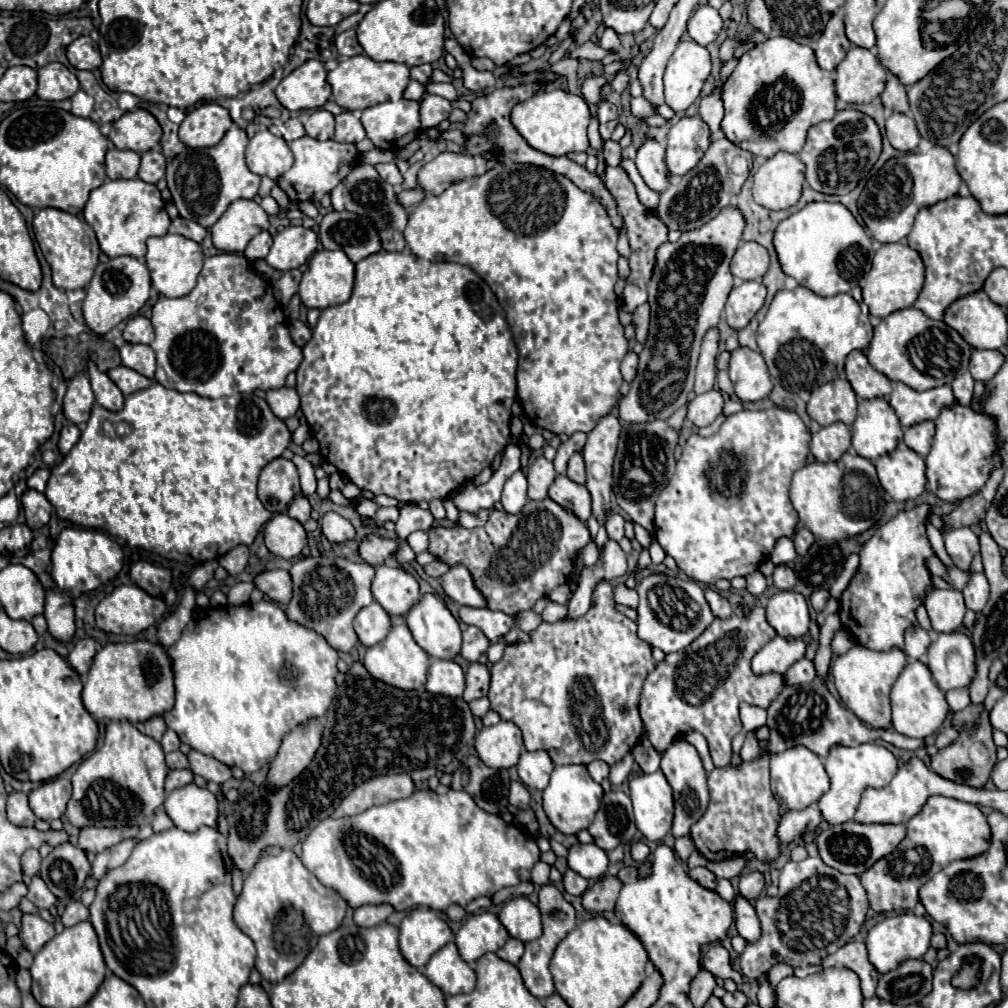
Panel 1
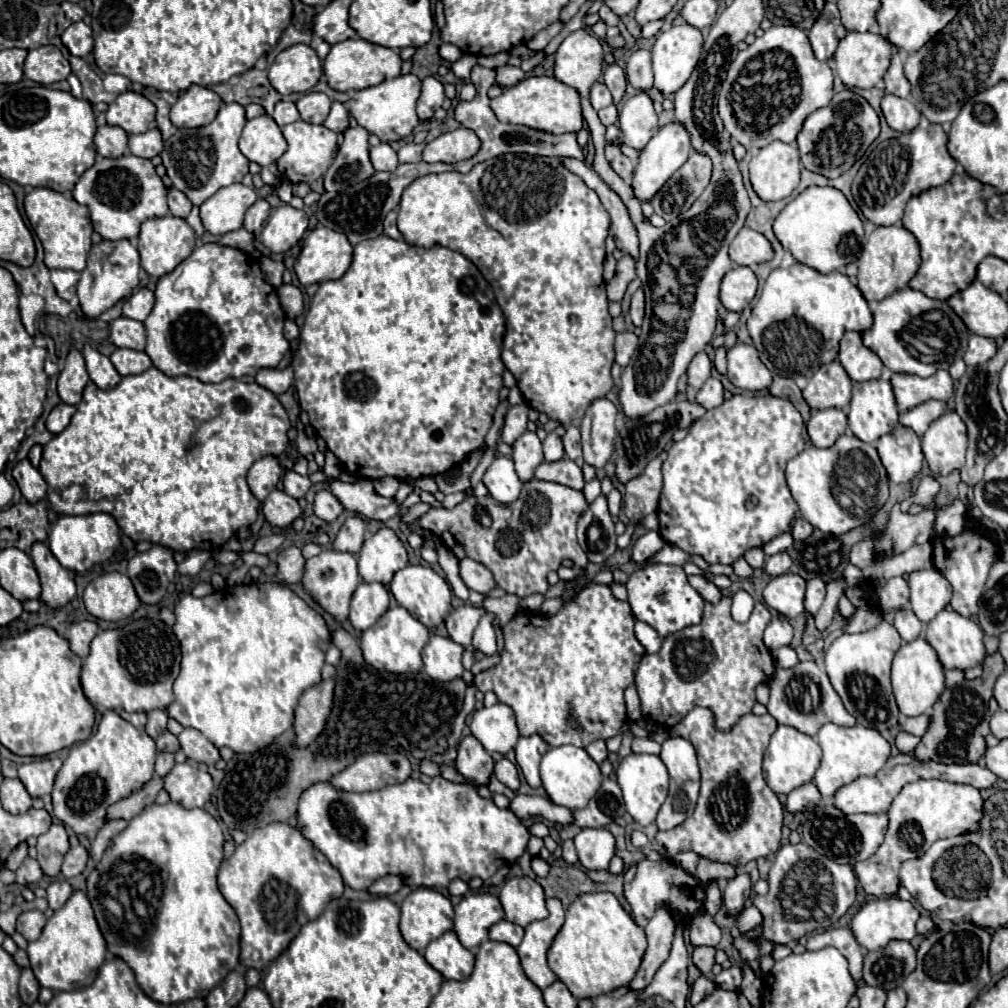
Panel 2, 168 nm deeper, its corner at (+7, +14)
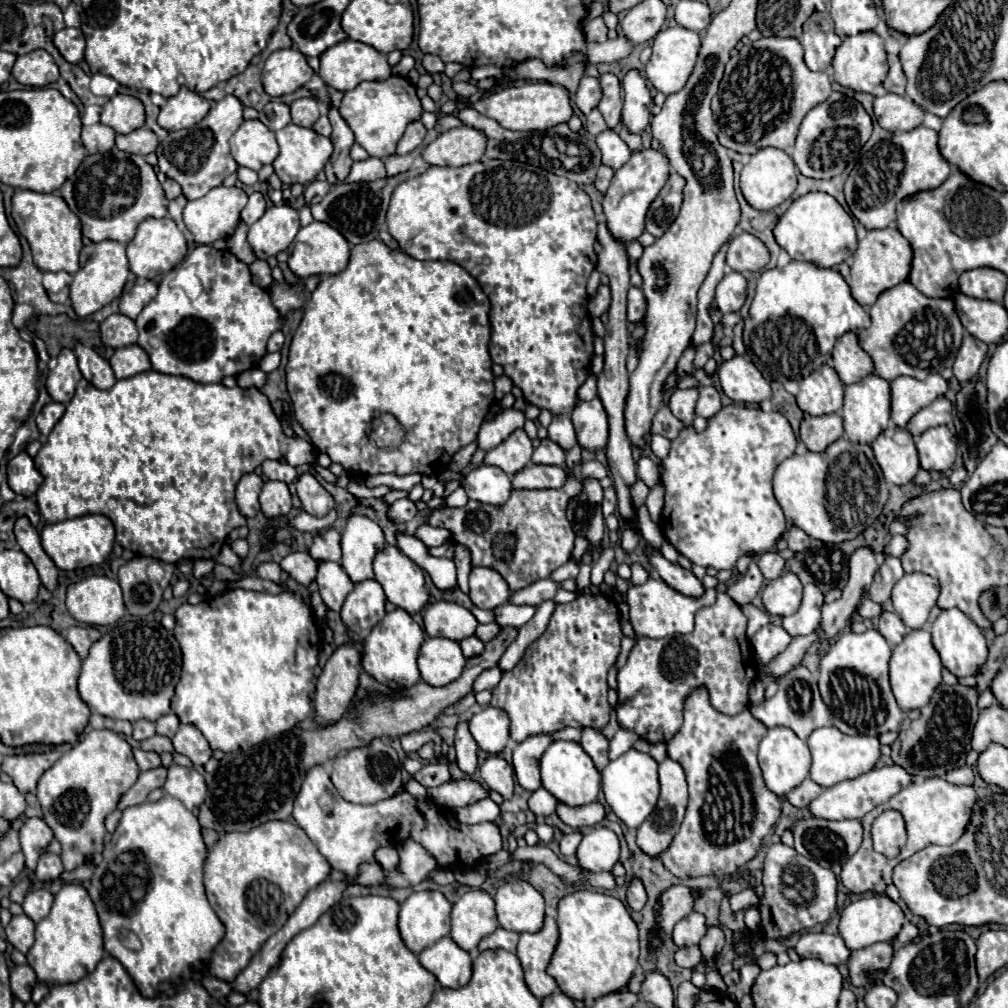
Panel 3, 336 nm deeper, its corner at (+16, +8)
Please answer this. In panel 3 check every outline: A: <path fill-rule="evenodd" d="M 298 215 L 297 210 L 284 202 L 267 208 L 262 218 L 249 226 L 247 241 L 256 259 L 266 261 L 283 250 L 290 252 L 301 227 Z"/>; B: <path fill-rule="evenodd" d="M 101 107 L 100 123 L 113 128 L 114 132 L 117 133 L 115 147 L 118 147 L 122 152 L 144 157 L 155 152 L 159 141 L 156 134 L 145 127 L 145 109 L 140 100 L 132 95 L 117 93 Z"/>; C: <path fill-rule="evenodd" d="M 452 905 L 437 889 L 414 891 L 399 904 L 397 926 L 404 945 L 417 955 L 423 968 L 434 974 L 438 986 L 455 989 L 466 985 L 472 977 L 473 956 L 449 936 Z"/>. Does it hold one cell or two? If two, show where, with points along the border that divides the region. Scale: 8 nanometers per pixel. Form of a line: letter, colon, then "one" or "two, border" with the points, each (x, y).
A: one
B: two, border (144, 127), (138, 127), (128, 133), (117, 134)
C: two, border (448, 936), (445, 935), (433, 944), (426, 946), (417, 955)

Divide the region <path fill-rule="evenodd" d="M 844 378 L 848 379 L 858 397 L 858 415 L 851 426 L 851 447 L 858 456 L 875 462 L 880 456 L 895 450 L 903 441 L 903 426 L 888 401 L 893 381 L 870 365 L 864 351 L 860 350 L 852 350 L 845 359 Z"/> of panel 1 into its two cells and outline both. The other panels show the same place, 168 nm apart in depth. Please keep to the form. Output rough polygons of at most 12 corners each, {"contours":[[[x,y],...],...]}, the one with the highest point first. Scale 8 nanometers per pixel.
{"contours":[[[860,350],[845,359],[844,378],[858,400],[888,398],[893,381]],[[888,398],[859,399],[851,447],[875,462],[903,441]]]}

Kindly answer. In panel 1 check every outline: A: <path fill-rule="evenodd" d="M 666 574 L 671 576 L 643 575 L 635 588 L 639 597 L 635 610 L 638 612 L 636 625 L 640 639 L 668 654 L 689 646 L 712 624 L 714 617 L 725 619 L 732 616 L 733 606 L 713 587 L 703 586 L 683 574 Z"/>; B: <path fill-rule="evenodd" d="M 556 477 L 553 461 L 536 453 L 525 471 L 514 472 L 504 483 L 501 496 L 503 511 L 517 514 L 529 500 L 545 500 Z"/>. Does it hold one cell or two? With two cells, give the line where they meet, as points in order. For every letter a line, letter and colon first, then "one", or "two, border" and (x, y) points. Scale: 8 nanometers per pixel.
A: two, border (705, 586), (704, 597), (715, 616)
B: two, border (524, 471), (526, 495), (529, 499)

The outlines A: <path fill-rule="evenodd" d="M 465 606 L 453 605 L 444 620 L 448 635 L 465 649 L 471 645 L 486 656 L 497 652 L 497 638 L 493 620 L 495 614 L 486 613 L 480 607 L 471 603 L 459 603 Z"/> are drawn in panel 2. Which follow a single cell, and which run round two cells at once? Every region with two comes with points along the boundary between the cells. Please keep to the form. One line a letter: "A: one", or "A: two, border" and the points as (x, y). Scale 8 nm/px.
A: two, border (485, 612), (481, 615), (473, 630), (472, 644)

